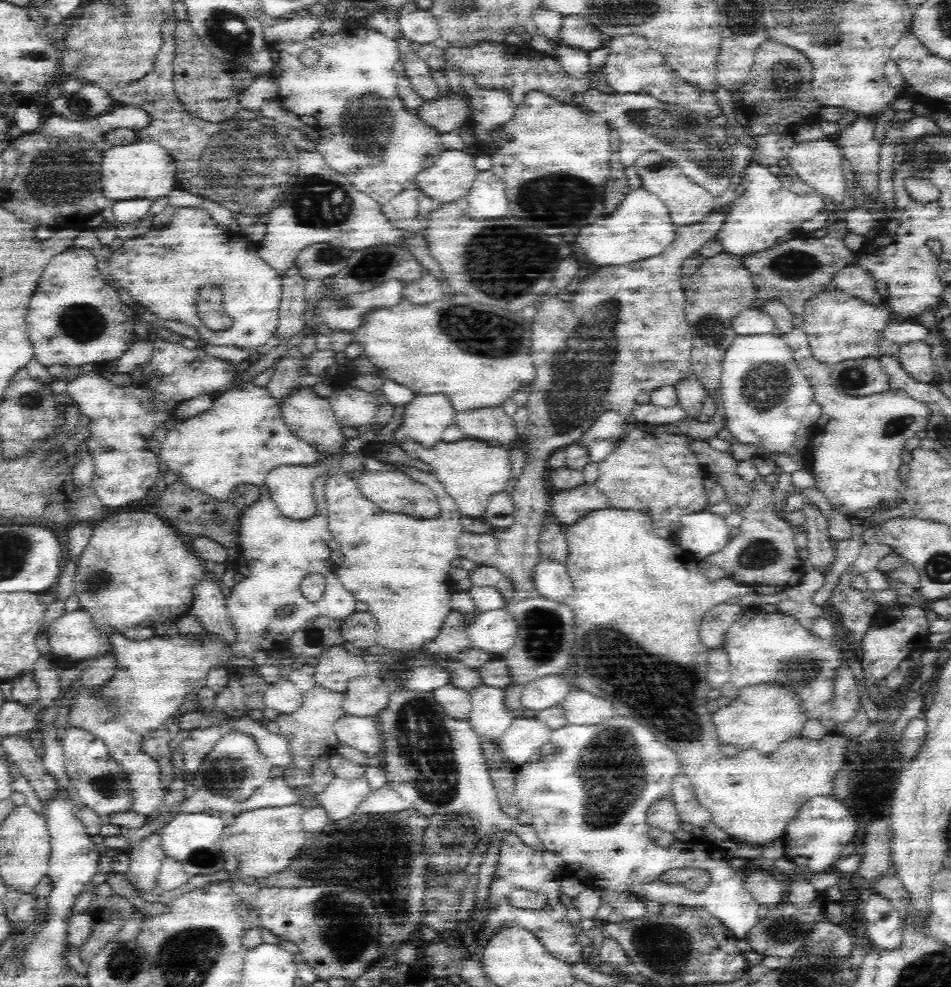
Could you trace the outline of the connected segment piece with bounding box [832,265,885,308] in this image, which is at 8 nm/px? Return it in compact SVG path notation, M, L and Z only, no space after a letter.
M852 265L840 271L832 282L832 288L872 306L882 307L884 296L876 292L876 284L859 265Z

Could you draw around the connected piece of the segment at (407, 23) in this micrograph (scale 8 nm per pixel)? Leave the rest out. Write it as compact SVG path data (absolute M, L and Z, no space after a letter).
M418 8L398 15L397 19L403 36L411 43L428 45L441 38L436 19L429 10Z

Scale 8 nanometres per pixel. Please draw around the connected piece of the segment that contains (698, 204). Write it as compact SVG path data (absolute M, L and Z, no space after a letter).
M652 152L644 154L642 158L638 157L638 174L644 183L644 186L648 188L648 191L652 192L652 195L656 194L663 200L668 207L671 219L676 226L684 227L688 224L694 224L700 222L708 212L712 211L714 206L714 195L710 193L702 184L698 184L694 180L690 180L680 168L679 164L675 162L660 162L656 164L652 158Z

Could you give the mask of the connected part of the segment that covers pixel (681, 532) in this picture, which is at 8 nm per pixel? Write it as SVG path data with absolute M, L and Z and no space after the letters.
M708 510L685 514L679 524L676 543L682 549L692 551L698 560L706 560L708 555L720 550L731 539L731 528L726 525L725 518Z

